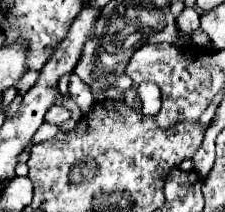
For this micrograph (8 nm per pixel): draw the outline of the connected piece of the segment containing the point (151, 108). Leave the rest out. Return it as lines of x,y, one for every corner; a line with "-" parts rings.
143,82
137,88
142,102
142,112
148,116
155,116
161,108
162,99
159,87
153,82

